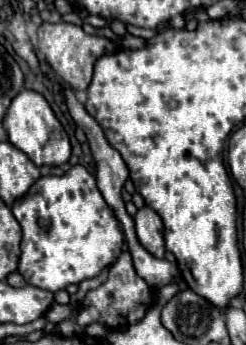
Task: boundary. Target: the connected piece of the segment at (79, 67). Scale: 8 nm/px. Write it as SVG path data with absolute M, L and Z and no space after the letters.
M61 21L61 23L41 23L37 37L39 37L37 49L41 49L45 53L49 65L53 67L57 77L73 89L87 89L89 87L91 77L93 77L93 65L101 55L107 53L107 45L113 45L113 51L117 51L117 45L113 41L109 41L107 37L89 35L79 25L65 23L65 21Z

